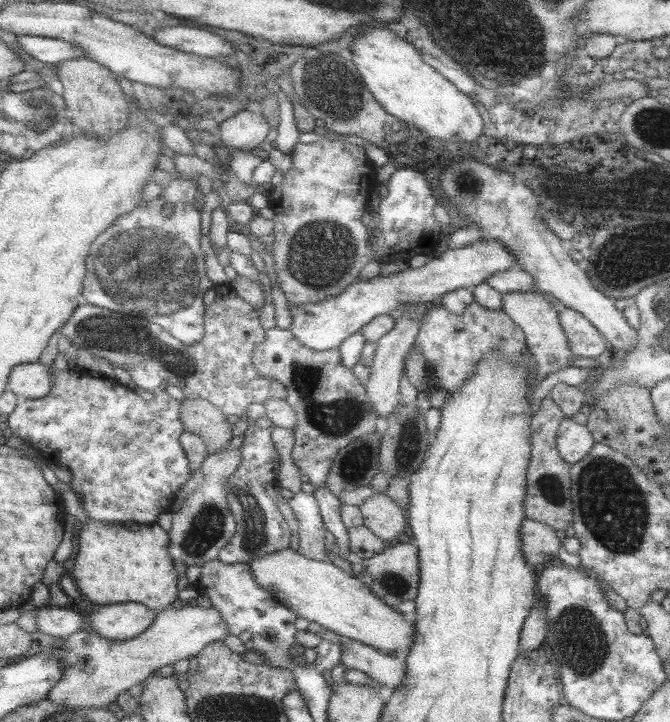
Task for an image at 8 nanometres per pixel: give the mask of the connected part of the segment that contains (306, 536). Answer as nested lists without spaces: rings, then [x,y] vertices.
[[[299,492],[293,494],[291,498],[291,506],[301,522],[301,530],[299,530],[299,552],[305,554],[311,560],[327,560],[327,524],[325,518],[321,514],[321,502],[317,500],[315,492]]]

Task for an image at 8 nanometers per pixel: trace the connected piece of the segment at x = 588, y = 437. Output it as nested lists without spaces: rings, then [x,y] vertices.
[[[567,418],[559,428],[559,450],[565,462],[579,464],[583,462],[593,448],[597,446],[597,440],[593,436],[593,430],[589,426],[577,424],[571,418]]]

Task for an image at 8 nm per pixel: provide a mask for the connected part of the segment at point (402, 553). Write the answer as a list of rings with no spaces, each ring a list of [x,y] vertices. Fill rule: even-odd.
[[[415,542],[409,544],[399,544],[389,546],[385,552],[363,560],[363,570],[355,574],[359,580],[369,584],[369,588],[385,600],[389,606],[397,608],[405,600],[417,600],[419,588],[421,588],[421,552]]]

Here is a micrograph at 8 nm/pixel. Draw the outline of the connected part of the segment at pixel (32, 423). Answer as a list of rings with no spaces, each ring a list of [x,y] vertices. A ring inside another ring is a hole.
[[[71,368],[71,370],[63,370],[63,372],[53,372],[53,392],[47,396],[47,398],[41,398],[41,400],[25,400],[25,398],[19,398],[19,406],[17,410],[9,416],[9,428],[15,436],[19,436],[21,440],[25,440],[27,444],[31,444],[31,448],[35,452],[39,452],[41,458],[45,458],[49,462],[51,468],[67,468],[73,476],[73,492],[79,496],[81,500],[81,506],[85,510],[85,516],[89,518],[95,518],[95,520],[101,520],[101,522],[135,522],[135,524],[141,524],[141,526],[153,526],[161,514],[165,514],[167,510],[171,510],[173,506],[173,494],[179,492],[185,482],[191,478],[191,468],[189,468],[189,460],[187,460],[187,454],[181,446],[181,436],[187,432],[185,430],[185,424],[183,424],[183,416],[181,416],[181,400],[173,400],[165,390],[159,390],[159,394],[155,394],[153,400],[143,400],[137,392],[129,390],[127,386],[119,384],[115,378],[93,378],[89,376],[87,372],[79,370],[79,368]]]

